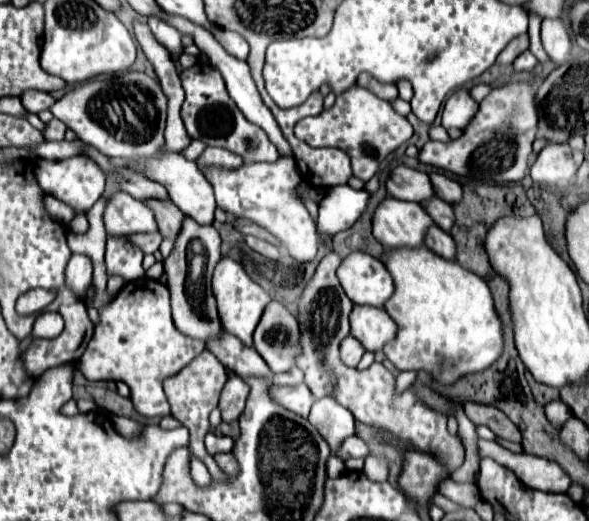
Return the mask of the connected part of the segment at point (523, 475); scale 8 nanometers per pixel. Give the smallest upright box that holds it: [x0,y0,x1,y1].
[479,441,571,493]

